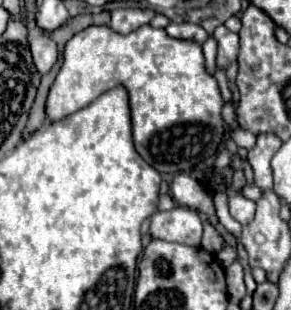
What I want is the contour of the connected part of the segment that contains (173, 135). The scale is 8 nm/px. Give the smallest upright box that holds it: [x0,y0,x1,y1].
[46,25,226,173]

